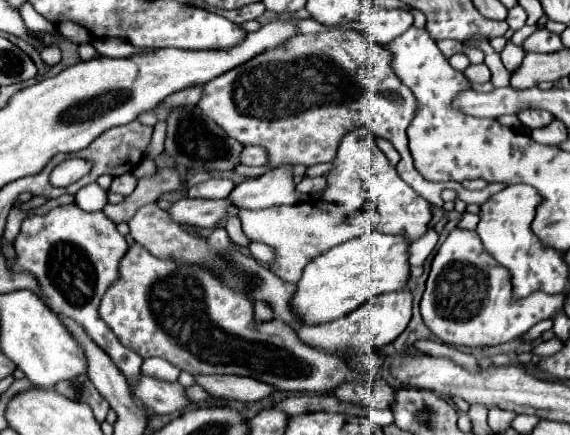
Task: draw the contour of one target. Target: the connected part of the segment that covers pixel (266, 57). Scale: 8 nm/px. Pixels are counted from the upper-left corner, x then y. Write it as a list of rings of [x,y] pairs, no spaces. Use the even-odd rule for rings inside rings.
[[[332,28],[318,34],[298,34],[292,36],[288,44],[278,46],[276,50],[264,50],[264,54],[258,54],[258,58],[252,58],[246,64],[228,70],[228,74],[222,74],[220,78],[206,82],[198,108],[240,144],[264,146],[270,156],[268,162],[270,166],[280,164],[312,166],[320,162],[332,162],[340,138],[354,126],[366,124],[372,136],[382,136],[394,144],[394,148],[400,154],[400,162],[396,164],[398,176],[408,186],[412,186],[422,198],[426,198],[434,208],[442,208],[444,202],[440,198],[440,192],[444,188],[454,188],[458,192],[458,198],[464,200],[466,204],[482,204],[486,198],[504,188],[504,184],[488,184],[484,190],[468,192],[456,182],[434,184],[418,174],[418,170],[412,164],[406,133],[408,124],[412,122],[412,116],[416,116],[418,110],[416,96],[412,94],[412,90],[408,90],[408,86],[404,86],[404,82],[400,82],[400,78],[392,70],[392,52],[388,52],[382,46],[374,46],[368,36],[352,28]]]

